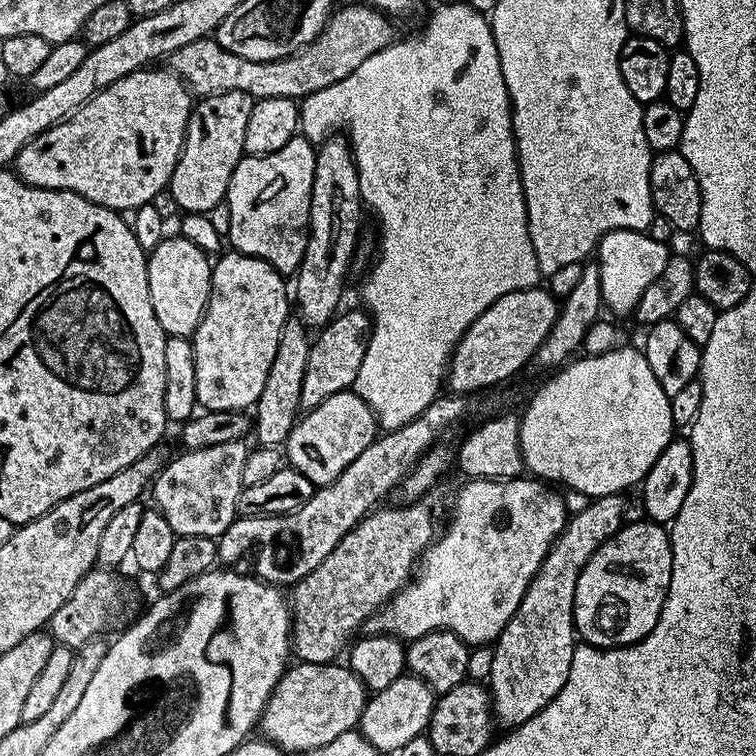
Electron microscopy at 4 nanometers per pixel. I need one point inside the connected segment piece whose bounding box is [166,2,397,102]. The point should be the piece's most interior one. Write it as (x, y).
(351, 34)

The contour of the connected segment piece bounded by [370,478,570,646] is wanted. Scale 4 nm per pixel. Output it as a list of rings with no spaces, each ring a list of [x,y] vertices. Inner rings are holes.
[[[468,478],[463,481],[465,484],[452,500],[448,532],[441,531],[428,545],[408,583],[372,617],[373,633],[398,636],[411,642],[441,628],[458,634],[458,638],[470,646],[488,646],[499,638],[570,516],[564,508],[563,495],[555,496],[547,483],[535,478],[524,479]]]

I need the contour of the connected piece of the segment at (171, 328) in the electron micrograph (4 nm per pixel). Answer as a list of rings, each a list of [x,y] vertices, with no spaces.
[[[173,234],[165,238],[153,252],[147,253],[147,257],[150,302],[162,330],[168,336],[191,337],[208,305],[212,285],[209,253],[198,250],[198,246],[194,246],[194,242],[185,236]]]

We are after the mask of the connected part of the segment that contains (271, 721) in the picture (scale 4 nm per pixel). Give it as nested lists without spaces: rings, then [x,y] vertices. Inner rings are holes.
[[[296,662],[285,671],[283,678],[278,682],[278,686],[274,686],[274,690],[264,707],[264,712],[260,716],[258,728],[259,731],[264,731],[261,732],[263,739],[275,744],[281,753],[296,752],[296,754],[302,754],[306,750],[326,746],[326,742],[334,742],[334,738],[353,731],[360,723],[360,715],[365,703],[366,689],[364,683],[343,663],[305,664]]]

